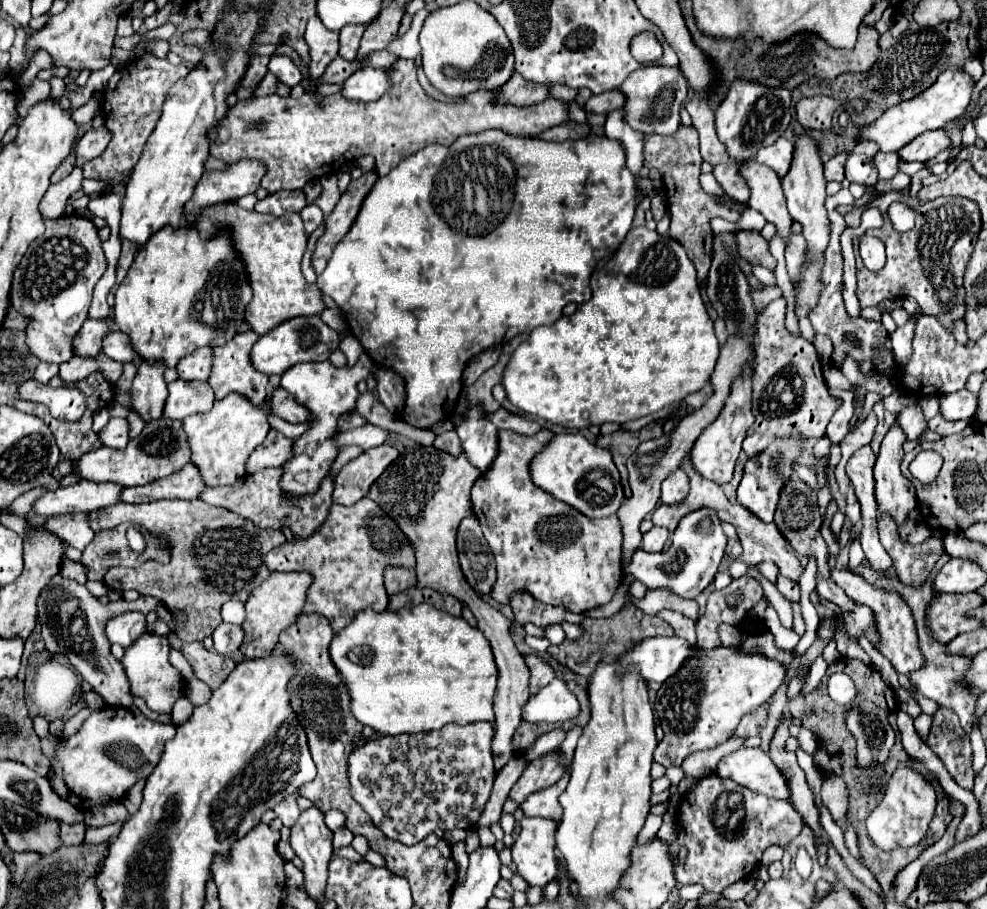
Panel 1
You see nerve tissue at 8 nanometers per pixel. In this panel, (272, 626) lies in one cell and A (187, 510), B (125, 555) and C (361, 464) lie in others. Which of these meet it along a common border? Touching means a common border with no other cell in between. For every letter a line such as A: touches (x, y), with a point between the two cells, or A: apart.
A: touches (257, 587)
B: apart
C: apart

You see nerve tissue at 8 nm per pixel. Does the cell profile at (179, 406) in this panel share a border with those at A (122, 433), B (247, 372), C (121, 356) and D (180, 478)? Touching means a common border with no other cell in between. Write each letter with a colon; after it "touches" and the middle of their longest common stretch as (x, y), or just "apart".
A: apart
B: touches (211, 389)
C: apart
D: apart

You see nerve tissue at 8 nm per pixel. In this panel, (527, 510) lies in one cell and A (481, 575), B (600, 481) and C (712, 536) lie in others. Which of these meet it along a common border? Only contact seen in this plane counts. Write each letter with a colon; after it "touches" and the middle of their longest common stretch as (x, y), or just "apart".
A: touches (490, 551)
B: touches (554, 495)
C: touches (621, 569)

